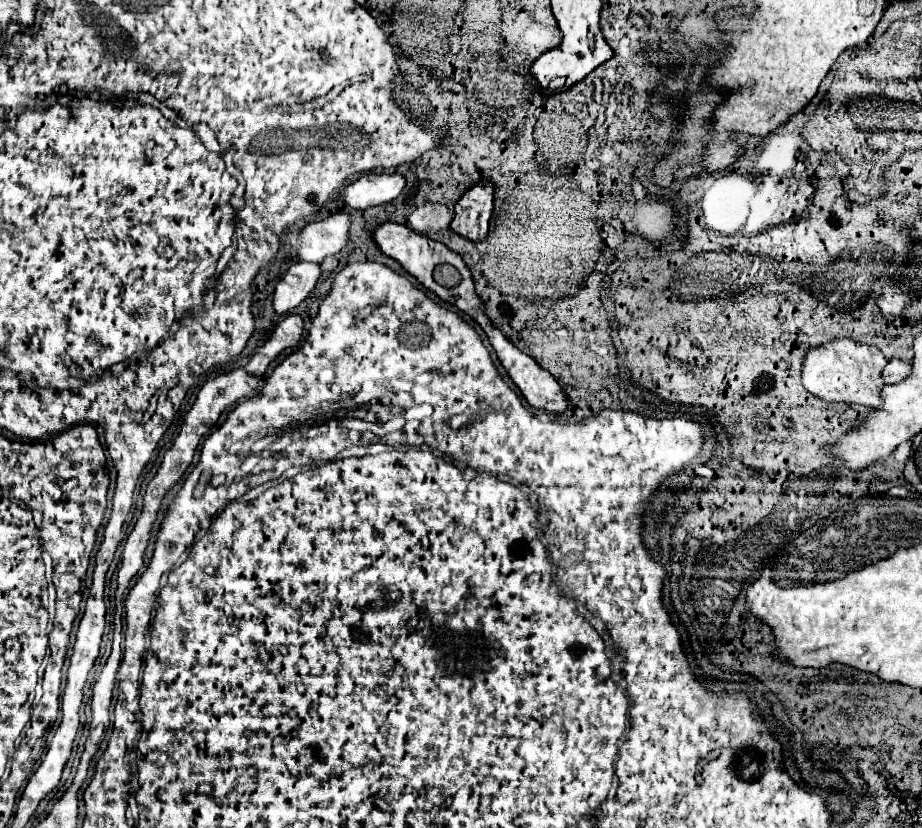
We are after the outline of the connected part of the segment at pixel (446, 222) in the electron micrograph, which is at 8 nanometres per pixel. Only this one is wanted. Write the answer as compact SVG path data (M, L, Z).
M424 204L412 212L408 218L410 226L416 232L436 232L436 230L446 230L452 222L454 210L444 204Z

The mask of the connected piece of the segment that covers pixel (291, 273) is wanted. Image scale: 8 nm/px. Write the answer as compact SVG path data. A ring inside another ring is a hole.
M312 262L294 264L276 284L274 290L274 310L278 314L286 314L296 308L308 294L314 290L320 276L320 266Z

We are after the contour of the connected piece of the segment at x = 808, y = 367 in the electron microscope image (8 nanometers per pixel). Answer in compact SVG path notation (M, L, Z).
M850 338L832 340L816 348L808 348L802 364L802 384L810 394L818 396L824 402L850 402L876 408L882 404L882 368L886 366L886 362L888 360L876 346L862 344Z

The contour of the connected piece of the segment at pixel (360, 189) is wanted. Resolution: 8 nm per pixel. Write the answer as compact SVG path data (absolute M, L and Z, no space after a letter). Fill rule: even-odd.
M366 174L360 176L356 182L348 184L340 192L340 198L346 206L354 210L366 210L392 202L404 186L406 180L400 174Z

